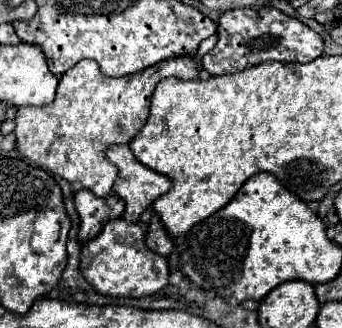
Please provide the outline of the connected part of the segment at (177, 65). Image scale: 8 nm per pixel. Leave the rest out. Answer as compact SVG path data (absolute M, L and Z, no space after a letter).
M176 57L152 65L140 73L110 79L100 73L98 63L82 59L60 77L56 97L46 107L18 107L16 113L16 149L40 168L52 171L66 181L78 181L96 197L112 191L118 169L106 159L106 147L130 143L148 119L150 101L156 85L166 77L196 79L196 59Z

